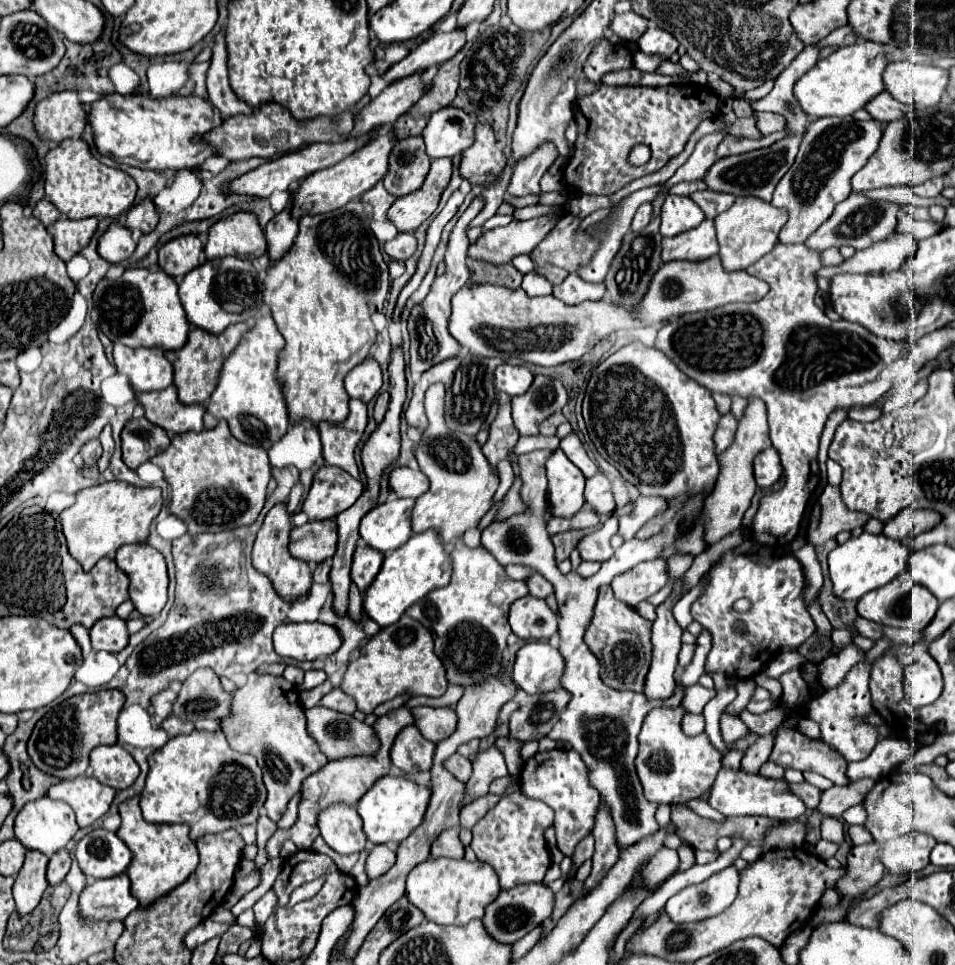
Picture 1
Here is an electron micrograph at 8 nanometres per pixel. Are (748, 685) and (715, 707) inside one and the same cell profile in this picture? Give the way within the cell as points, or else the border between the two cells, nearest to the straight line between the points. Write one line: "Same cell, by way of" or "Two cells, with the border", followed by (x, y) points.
Two cells, with the border (724, 715), (726, 707), (736, 698), (736, 690), (734, 689), (734, 685), (738, 682), (738, 679)

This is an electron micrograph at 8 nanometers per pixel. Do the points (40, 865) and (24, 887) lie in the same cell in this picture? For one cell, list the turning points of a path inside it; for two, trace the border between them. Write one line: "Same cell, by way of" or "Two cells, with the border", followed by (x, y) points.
Same cell, by way of (27, 872)

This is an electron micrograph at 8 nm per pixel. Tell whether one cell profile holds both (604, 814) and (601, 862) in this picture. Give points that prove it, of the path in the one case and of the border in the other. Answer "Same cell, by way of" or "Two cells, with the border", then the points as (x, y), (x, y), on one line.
Same cell, by way of (600, 860)

